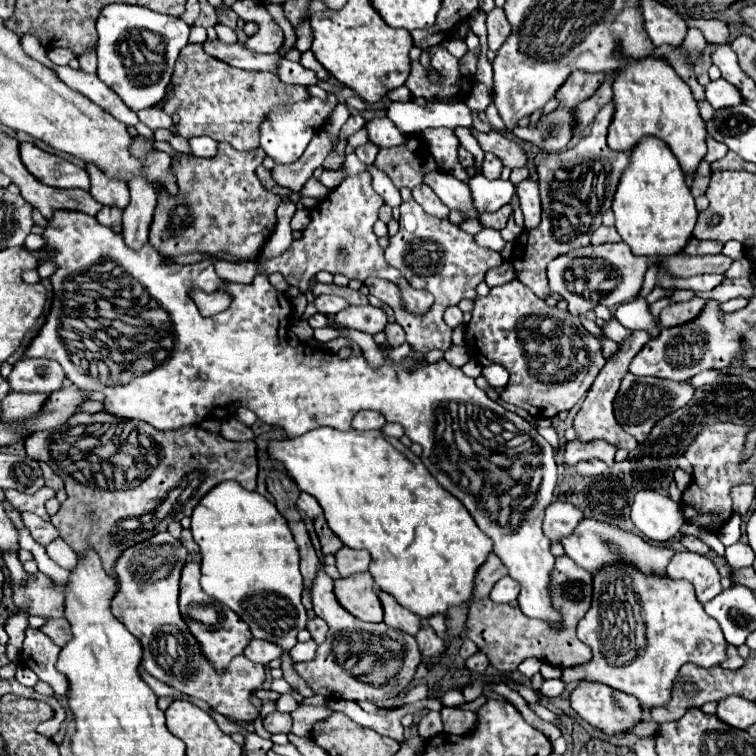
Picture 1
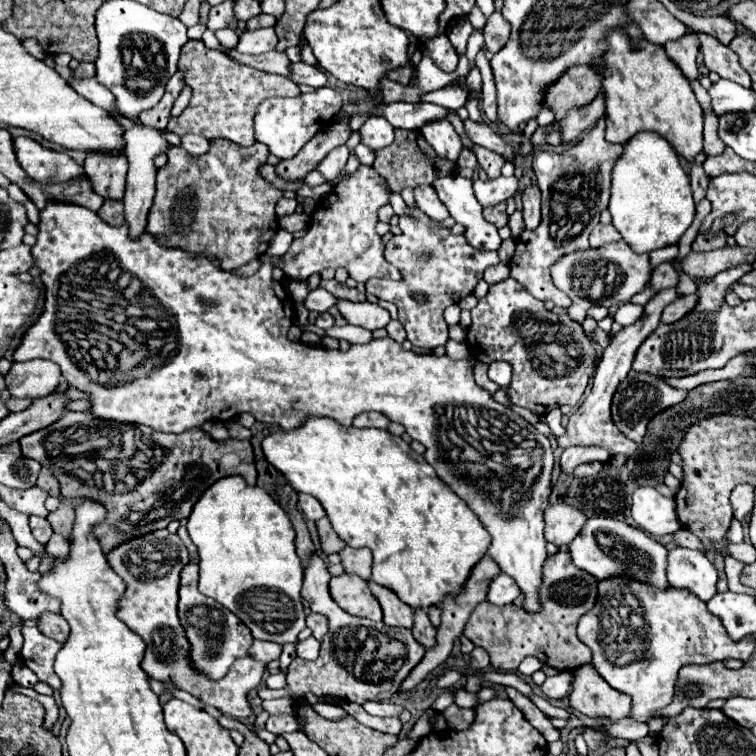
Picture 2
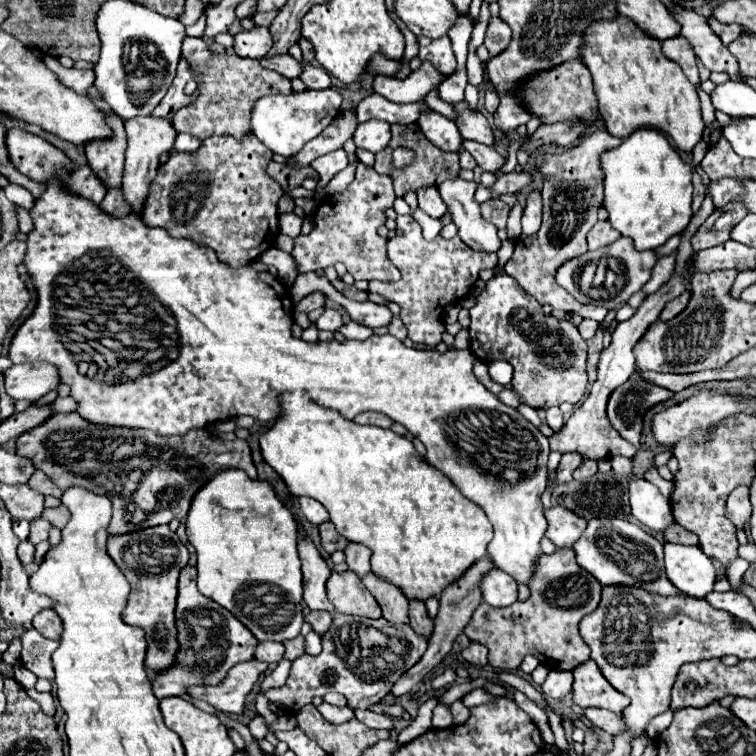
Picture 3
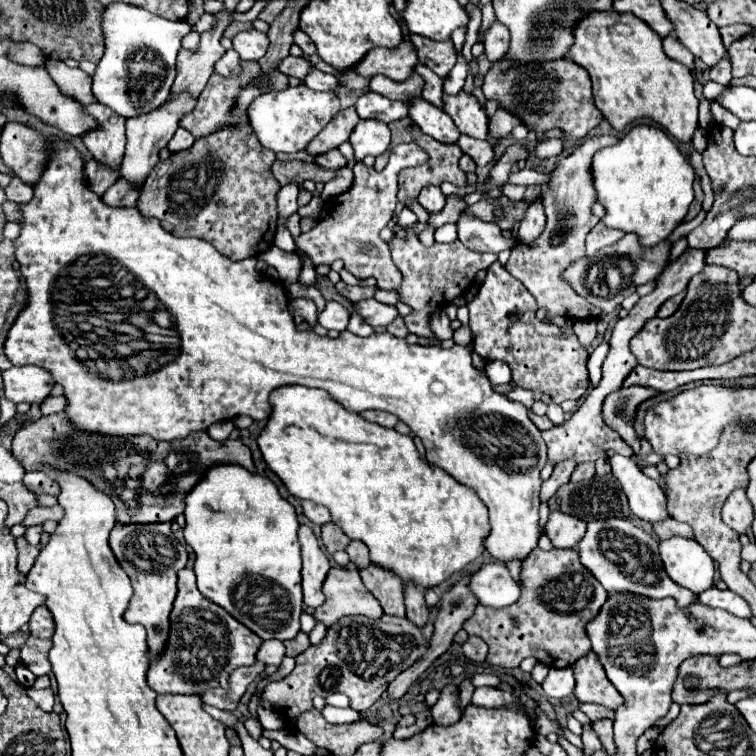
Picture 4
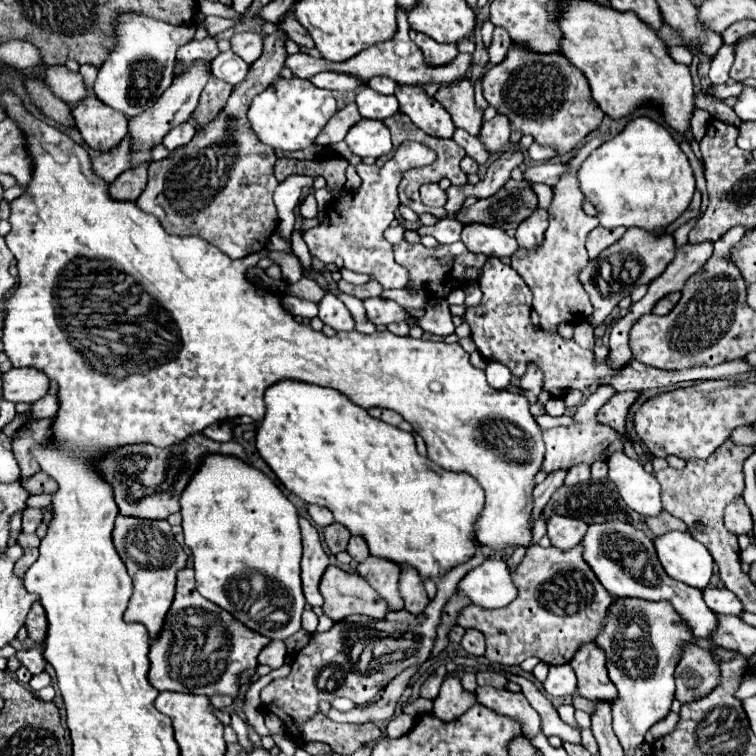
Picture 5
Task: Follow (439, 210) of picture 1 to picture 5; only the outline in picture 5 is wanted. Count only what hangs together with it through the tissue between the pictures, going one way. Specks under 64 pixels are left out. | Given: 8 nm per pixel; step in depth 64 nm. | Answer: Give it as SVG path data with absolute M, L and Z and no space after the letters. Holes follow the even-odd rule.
M424 184L420 188L420 198L426 206L442 208L446 204L446 192L438 184Z

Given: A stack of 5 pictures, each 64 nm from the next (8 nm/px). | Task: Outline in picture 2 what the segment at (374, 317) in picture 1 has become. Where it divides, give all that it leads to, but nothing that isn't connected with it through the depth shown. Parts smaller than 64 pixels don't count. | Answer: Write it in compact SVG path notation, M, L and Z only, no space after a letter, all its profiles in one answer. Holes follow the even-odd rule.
M340 300L338 302L340 314L348 324L360 326L360 328L368 328L368 330L376 330L376 328L384 328L390 322L390 314L388 310L380 308L378 304L370 304L370 302L348 302L348 300Z

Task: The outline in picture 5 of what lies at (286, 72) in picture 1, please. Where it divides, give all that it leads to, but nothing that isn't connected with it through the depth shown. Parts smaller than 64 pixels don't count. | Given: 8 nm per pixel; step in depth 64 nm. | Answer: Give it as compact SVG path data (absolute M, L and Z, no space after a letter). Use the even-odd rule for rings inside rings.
M318 72L316 76L310 78L310 82L312 82L316 88L340 90L340 92L360 90L360 88L362 88L362 84L360 84L356 78L344 76L344 74L336 74L336 72Z

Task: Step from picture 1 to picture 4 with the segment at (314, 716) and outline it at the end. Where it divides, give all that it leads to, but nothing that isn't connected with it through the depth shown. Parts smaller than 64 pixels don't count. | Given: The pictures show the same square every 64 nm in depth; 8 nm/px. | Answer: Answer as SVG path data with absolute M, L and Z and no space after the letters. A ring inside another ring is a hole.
M324 706L322 710L322 716L330 722L330 724L346 724L346 722L354 722L354 720L360 720L360 714L352 708L334 708L334 706Z

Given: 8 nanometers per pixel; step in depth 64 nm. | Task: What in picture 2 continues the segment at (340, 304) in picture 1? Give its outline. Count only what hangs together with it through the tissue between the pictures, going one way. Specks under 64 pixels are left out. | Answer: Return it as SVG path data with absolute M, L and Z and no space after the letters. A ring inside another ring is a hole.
M316 288L308 294L304 304L306 304L308 310L314 310L314 312L322 314L322 312L328 312L332 306L336 306L336 296L332 296L330 292L326 292L322 288Z

